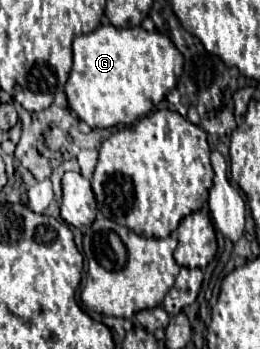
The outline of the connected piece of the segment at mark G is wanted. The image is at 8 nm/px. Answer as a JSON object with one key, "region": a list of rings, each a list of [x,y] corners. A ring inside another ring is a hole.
{"region":[[[101,25],[93,33],[79,35],[72,43],[73,65],[69,73],[69,81],[65,85],[67,101],[71,111],[85,121],[89,127],[107,129],[115,125],[131,125],[141,115],[147,115],[165,95],[176,86],[183,71],[183,56],[169,35],[165,33],[149,33],[143,27],[117,29],[113,25]]]}

